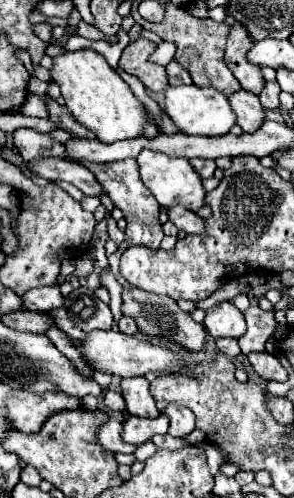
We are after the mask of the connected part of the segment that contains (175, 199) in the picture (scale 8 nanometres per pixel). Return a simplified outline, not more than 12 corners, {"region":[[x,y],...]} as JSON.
{"region":[[144,149],[140,177],[162,209],[206,205],[188,159]]}

